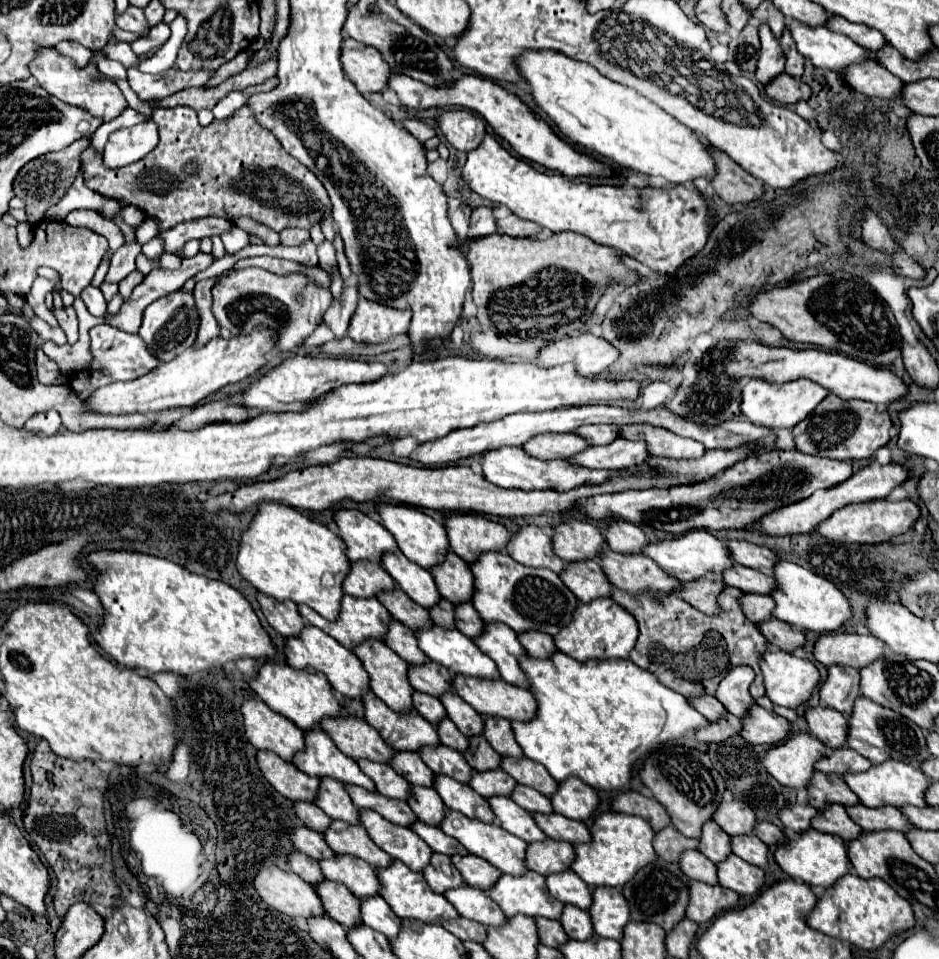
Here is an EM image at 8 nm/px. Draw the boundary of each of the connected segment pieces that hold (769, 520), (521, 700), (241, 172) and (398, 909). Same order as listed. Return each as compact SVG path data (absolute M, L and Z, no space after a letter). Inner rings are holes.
M870 462L868 466L860 468L850 480L836 484L834 488L826 488L826 490L818 490L814 492L810 498L798 502L798 504L790 504L786 508L780 508L778 512L772 512L770 516L764 516L758 524L754 524L752 528L772 534L772 536L786 536L786 534L798 534L798 532L812 532L820 522L824 522L826 518L832 516L832 512L854 504L854 502L868 502L868 500L876 500L876 498L886 498L894 488L898 488L900 484L904 484L908 480L910 472L896 462L890 464L878 464L878 462Z
M452 676L454 692L478 714L502 716L506 720L530 720L536 700L530 690L504 682L502 678L482 680L474 676Z
M158 108L154 112L154 120L160 130L160 144L142 160L124 166L124 168L106 168L102 162L100 152L96 152L92 146L88 146L80 160L84 170L84 182L94 192L114 198L114 200L126 200L128 204L134 204L136 208L144 210L148 218L158 220L160 232L188 220L198 220L204 216L220 216L224 220L236 220L238 216L252 216L258 222L266 224L268 228L282 232L284 228L310 228L312 224L318 224L322 216L330 214L330 200L326 196L326 190L322 182L296 158L292 158L278 138L262 128L258 120L254 118L254 112L250 108L238 110L230 120L218 122L214 120L210 126L200 126L196 112L190 108ZM196 160L200 164L198 176L188 176L182 166Z
M392 860L388 868L376 868L376 876L380 882L380 896L388 902L388 906L394 910L396 916L418 918L422 922L442 922L442 920L458 918L458 912L452 908L452 904L442 894L432 892L424 876L420 872L412 872L400 860Z

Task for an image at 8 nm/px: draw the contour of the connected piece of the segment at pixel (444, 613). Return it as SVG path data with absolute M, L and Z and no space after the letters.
M442 598L428 612L430 612L430 618L432 618L434 624L438 624L438 626L454 626L454 606L448 600Z

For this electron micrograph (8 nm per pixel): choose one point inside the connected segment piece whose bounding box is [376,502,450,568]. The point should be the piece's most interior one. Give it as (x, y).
(421, 538)

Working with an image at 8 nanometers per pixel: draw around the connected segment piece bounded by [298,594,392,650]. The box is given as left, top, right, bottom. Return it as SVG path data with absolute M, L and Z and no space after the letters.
M344 594L342 596L342 606L340 606L340 614L334 622L322 618L318 612L314 612L312 608L304 606L304 604L298 604L298 612L302 614L302 618L312 624L312 626L318 626L320 630L324 630L326 634L330 634L334 640L338 640L344 648L348 650L354 650L360 642L368 640L368 638L380 638L384 640L386 636L386 626L390 624L390 612L376 600L376 598L356 598L356 596L348 596Z

